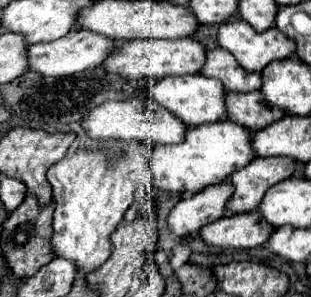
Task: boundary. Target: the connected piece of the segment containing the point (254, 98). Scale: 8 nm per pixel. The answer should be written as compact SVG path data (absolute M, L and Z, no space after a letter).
M260 91L254 93L228 93L226 95L228 121L234 121L246 129L260 131L270 123L284 117L284 111L276 107L266 107Z

